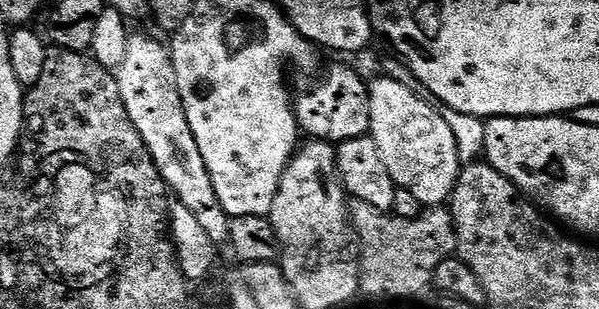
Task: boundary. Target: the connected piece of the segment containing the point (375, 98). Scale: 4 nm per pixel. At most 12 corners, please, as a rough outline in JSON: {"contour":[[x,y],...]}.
{"contour":[[371,79],[371,138],[396,188],[444,206],[461,164],[438,106]]}

